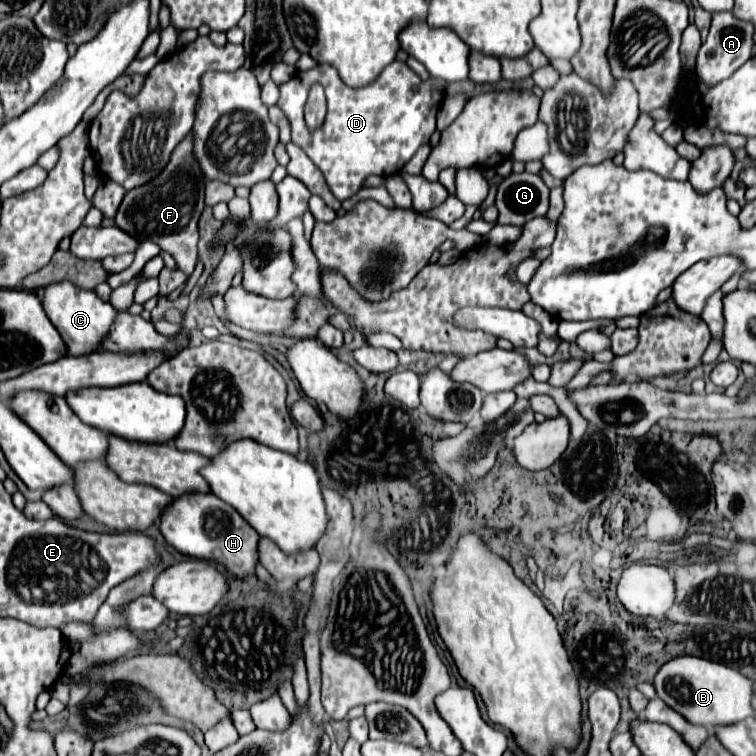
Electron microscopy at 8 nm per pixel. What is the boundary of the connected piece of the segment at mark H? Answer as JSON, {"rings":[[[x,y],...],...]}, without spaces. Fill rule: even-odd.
{"rings":[[[184,495],[170,505],[160,519],[160,531],[168,545],[176,551],[210,561],[210,555],[216,563],[222,563],[226,571],[236,579],[246,579],[256,575],[258,561],[258,541],[260,535],[234,511],[228,503],[218,499],[216,495]]]}

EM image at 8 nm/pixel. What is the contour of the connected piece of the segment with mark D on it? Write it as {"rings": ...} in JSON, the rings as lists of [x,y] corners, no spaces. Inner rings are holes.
{"rings":[[[402,61],[390,63],[374,83],[360,87],[360,89],[352,89],[352,87],[344,85],[344,81],[338,77],[338,71],[332,65],[316,65],[314,69],[308,69],[302,73],[298,71],[290,81],[280,85],[278,107],[284,111],[284,115],[288,117],[290,125],[292,125],[292,143],[296,143],[312,159],[312,163],[324,173],[326,183],[330,187],[330,191],[334,193],[334,197],[338,201],[344,201],[358,193],[358,189],[362,187],[366,177],[370,177],[370,175],[390,177],[394,173],[400,173],[402,167],[414,157],[414,153],[424,143],[430,141],[430,135],[436,131],[436,113],[442,103],[442,93],[438,89],[444,89],[444,87],[446,85],[436,79],[430,79],[426,83],[420,81],[420,77]],[[316,83],[320,83],[326,91],[328,115],[326,115],[324,125],[312,131],[306,127],[302,111],[304,111],[304,103],[308,99],[308,91]]]}

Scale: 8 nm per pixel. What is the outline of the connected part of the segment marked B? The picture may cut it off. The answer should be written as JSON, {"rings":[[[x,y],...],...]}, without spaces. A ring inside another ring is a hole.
{"rings":[[[676,657],[668,661],[656,675],[654,687],[658,697],[686,721],[702,727],[720,727],[754,717],[754,683],[722,663],[702,657]]]}

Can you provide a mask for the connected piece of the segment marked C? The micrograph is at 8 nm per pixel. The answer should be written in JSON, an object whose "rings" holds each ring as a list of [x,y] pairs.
{"rings":[[[62,281],[62,283],[54,283],[46,287],[42,305],[44,305],[48,319],[62,333],[62,339],[68,347],[68,355],[88,355],[88,353],[98,351],[102,341],[106,339],[106,333],[110,333],[114,315],[118,313],[110,303],[102,301],[94,291],[80,289],[72,285],[70,281]]]}

